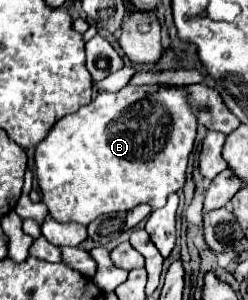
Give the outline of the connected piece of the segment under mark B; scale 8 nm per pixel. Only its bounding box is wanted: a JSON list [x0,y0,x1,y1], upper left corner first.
[34,86,196,226]

